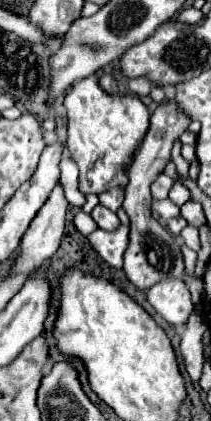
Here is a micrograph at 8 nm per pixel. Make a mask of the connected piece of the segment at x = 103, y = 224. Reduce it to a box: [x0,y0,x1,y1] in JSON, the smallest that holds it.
[91,204,119,230]

